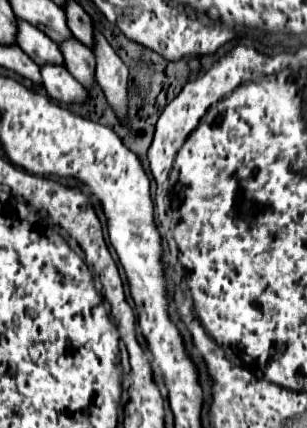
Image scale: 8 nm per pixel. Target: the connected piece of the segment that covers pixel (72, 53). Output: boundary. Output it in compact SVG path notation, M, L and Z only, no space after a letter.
M77 39L61 43L59 49L65 57L65 67L69 69L69 73L73 73L73 77L77 77L77 81L81 81L85 89L89 89L89 85L95 85L93 51L83 43L79 43Z

